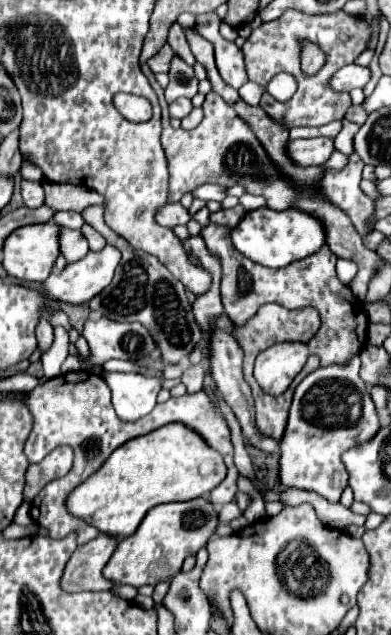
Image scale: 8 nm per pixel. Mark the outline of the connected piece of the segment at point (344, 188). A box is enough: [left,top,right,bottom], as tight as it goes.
[319,152,373,236]

